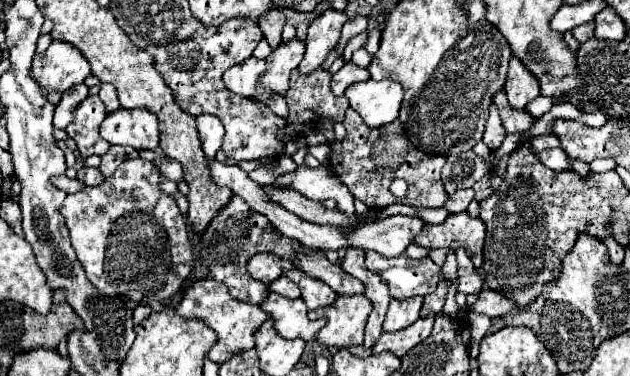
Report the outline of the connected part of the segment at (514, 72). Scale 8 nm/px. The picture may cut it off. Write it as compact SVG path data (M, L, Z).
M516 57L510 59L510 69L504 85L504 93L514 109L524 109L532 99L540 95L540 83Z

